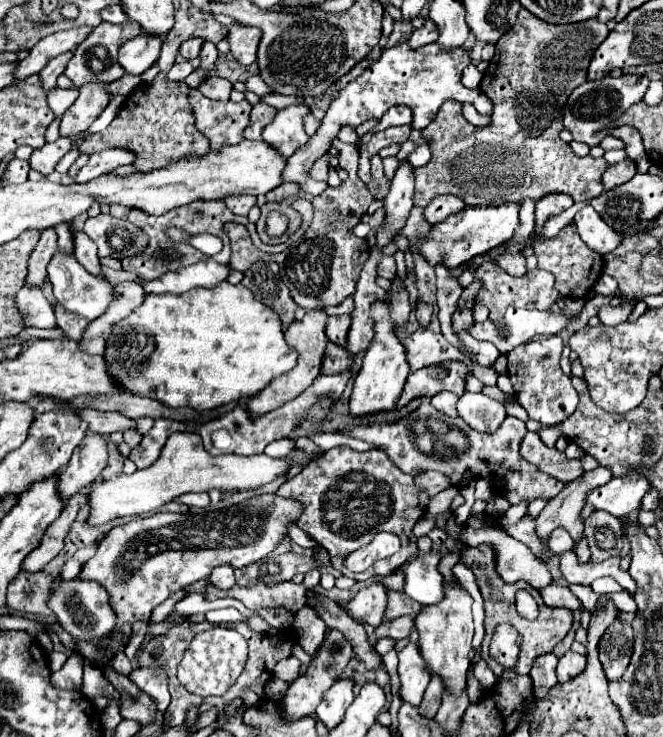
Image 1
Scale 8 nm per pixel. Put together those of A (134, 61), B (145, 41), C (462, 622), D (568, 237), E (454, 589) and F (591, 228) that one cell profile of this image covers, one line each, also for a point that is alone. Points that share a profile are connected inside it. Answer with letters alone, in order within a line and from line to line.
A B
C E
D
F

